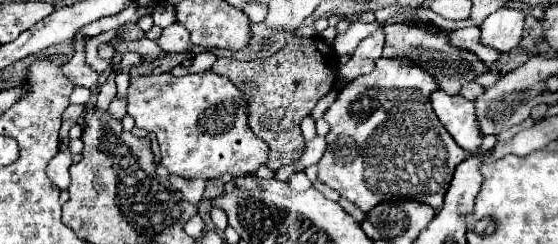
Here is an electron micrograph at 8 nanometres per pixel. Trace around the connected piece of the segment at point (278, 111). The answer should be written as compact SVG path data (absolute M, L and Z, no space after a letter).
M320 37L290 39L278 53L268 59L258 61L232 61L232 59L216 59L212 71L218 75L226 75L232 79L240 89L242 81L256 81L258 95L248 101L248 119L250 127L256 137L260 137L268 147L268 161L266 167L278 171L284 165L294 163L304 149L304 137L300 131L300 121L310 115L314 105L328 95L328 91L336 85L338 77L338 55L330 43Z

